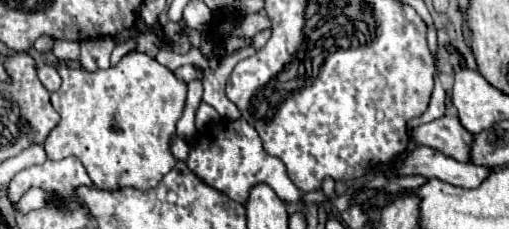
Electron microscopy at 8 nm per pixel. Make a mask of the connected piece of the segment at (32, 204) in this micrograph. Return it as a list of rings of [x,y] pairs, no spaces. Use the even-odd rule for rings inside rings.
[[[29,189],[29,193],[25,193],[25,197],[21,197],[21,201],[17,203],[17,209],[21,209],[21,213],[39,209],[41,205],[47,205],[47,197],[49,195],[43,189]]]

